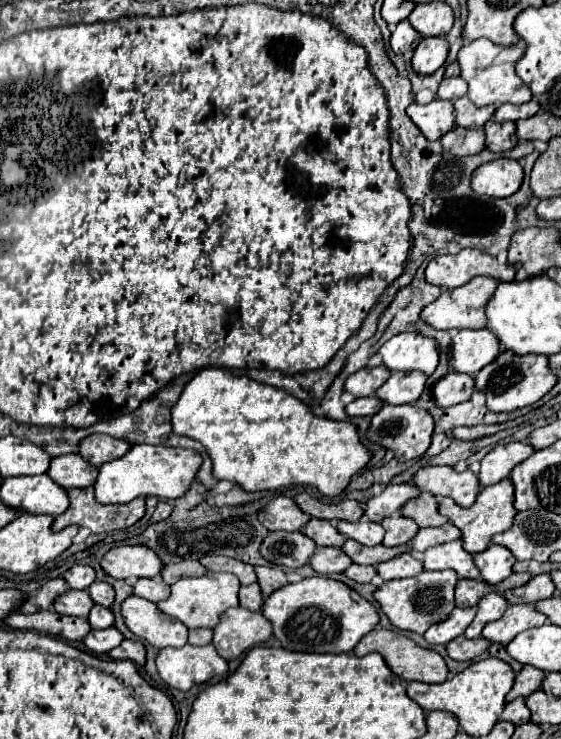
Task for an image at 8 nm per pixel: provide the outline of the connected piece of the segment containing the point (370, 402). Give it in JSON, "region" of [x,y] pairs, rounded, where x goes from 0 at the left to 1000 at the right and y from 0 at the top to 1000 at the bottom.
{"region":[[[660,535],[660,537],[642,537],[642,540],[627,543],[624,548],[617,548],[617,559],[624,564],[663,564],[681,551],[684,551],[684,543],[674,540],[670,535]]]}

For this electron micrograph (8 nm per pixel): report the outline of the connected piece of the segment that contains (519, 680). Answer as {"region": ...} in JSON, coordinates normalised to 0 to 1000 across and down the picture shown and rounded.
{"region":[[[934,903],[916,922],[916,930],[902,940],[902,949],[916,949],[920,943],[941,943],[948,935],[963,932],[966,919],[970,919],[966,908],[955,908],[955,903]]]}

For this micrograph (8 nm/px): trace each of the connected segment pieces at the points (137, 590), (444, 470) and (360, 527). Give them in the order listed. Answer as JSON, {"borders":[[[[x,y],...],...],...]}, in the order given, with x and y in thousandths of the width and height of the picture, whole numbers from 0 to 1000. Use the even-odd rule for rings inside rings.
{"borders":[[[[246,783],[235,797],[239,797],[239,805],[264,811],[271,816],[282,816],[303,805],[303,792],[296,792],[285,783]]],[[[752,632],[738,640],[738,656],[774,673],[802,673],[820,686],[838,686],[856,664],[852,643],[838,635],[816,640],[806,632]]],[[[642,702],[635,708],[620,708],[620,705],[599,705],[599,716],[617,727],[617,729],[635,729],[645,737],[674,737],[681,735],[684,727],[684,716],[674,708],[663,708],[656,702]]]]}

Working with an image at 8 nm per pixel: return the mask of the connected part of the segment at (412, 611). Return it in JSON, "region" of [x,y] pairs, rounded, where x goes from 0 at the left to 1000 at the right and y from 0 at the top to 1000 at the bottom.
{"region":[[[752,773],[749,778],[731,781],[731,783],[688,786],[663,805],[677,816],[681,827],[688,829],[688,835],[706,851],[756,859],[756,854],[766,846],[791,840],[802,832],[802,827],[813,821],[809,819],[813,786],[816,781],[809,773]]]}

